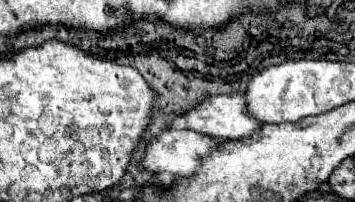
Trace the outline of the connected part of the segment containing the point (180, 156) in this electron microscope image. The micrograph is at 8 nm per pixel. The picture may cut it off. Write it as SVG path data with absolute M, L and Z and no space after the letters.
M165 129L159 137L147 141L141 169L143 173L149 173L149 177L159 173L189 175L195 173L199 157L215 147L217 141L201 133L189 129Z

